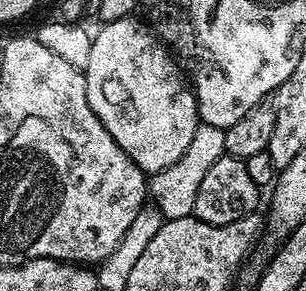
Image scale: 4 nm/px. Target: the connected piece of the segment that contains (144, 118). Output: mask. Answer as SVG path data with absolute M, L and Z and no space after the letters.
M132 16L104 22L100 26L102 29L92 34L91 55L87 58L83 72L91 111L95 111L103 127L107 127L111 139L119 143L121 150L139 166L142 173L152 175L163 171L163 167L171 167L171 163L175 163L175 159L187 151L199 118L197 99L183 76L180 64L156 32L144 20L137 20L136 16Z

